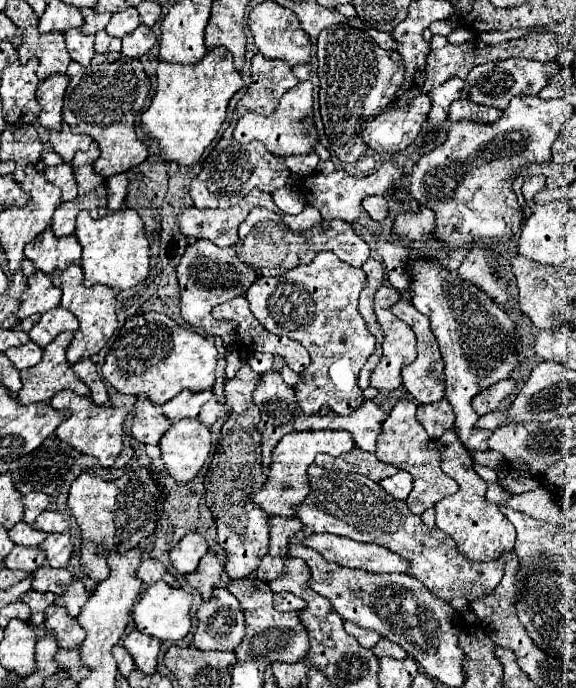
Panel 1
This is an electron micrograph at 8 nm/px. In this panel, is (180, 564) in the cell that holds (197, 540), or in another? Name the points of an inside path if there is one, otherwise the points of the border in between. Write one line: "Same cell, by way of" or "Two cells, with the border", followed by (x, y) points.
Same cell, by way of (187, 552)

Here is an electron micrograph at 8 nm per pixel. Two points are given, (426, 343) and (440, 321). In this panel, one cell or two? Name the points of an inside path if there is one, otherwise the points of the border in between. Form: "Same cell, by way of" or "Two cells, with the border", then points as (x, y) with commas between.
Two cells, with the border (407, 293), (413, 300), (415, 309), (429, 318), (433, 335), (437, 338), (446, 377), (445, 398)

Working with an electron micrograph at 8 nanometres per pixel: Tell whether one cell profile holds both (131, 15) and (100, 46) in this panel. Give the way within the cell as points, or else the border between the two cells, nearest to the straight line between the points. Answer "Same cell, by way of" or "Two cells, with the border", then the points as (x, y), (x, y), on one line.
Two cells, with the border (105, 30), (109, 35), (111, 35), (111, 37), (122, 38)

